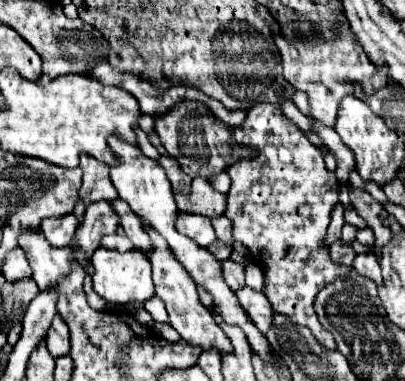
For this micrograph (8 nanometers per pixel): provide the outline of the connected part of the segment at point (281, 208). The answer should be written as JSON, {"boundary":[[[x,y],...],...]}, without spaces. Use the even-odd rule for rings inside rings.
{"boundary":[[[255,104],[249,110],[245,122],[233,128],[233,140],[257,152],[257,156],[243,158],[225,170],[231,176],[225,216],[233,224],[233,240],[241,242],[249,250],[251,260],[265,270],[265,294],[271,300],[273,310],[287,316],[293,324],[309,328],[317,342],[321,342],[321,346],[333,350],[335,340],[329,330],[325,330],[317,320],[313,298],[317,294],[317,288],[325,288],[337,278],[349,276],[349,272],[353,270],[351,266],[335,264],[329,256],[329,248],[325,246],[329,216],[333,206],[339,202],[339,182],[335,174],[325,168],[321,150],[309,142],[303,130],[299,130],[289,118],[281,114],[277,104]]]}

